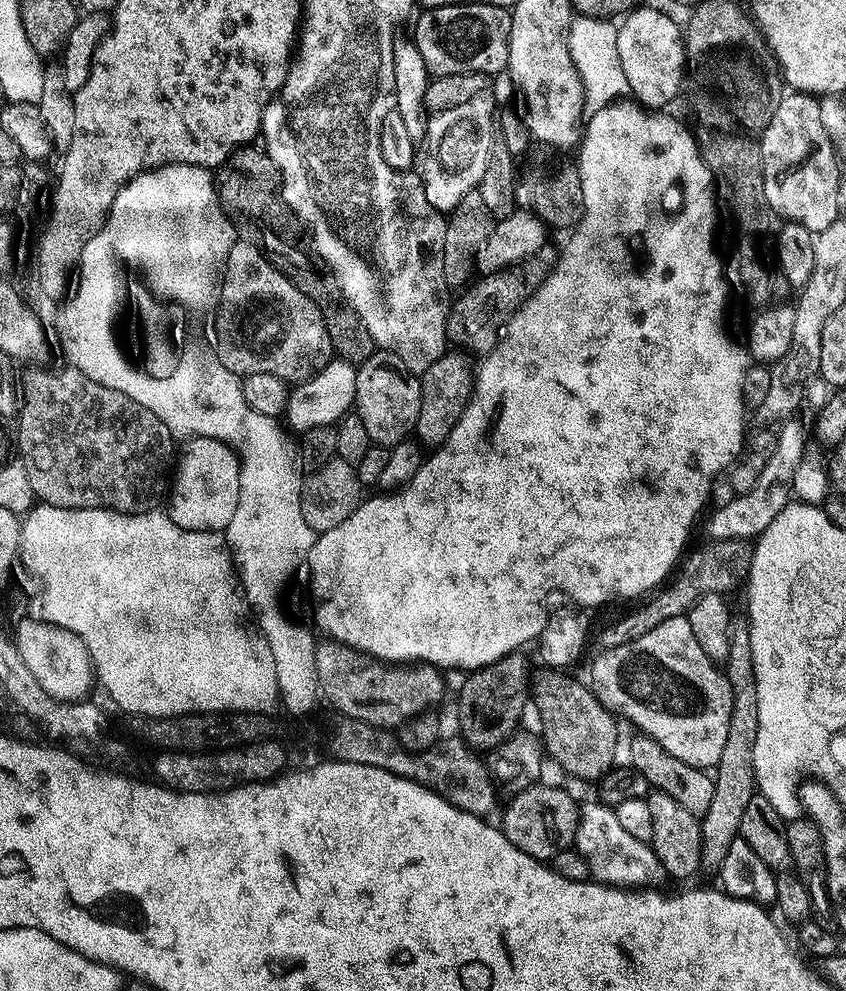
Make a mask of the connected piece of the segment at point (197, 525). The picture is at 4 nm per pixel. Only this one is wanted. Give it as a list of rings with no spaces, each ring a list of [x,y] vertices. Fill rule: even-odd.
[[[193,436],[185,439],[184,453],[174,464],[174,479],[170,484],[172,509],[166,515],[182,530],[223,533],[230,526],[236,509],[238,456],[229,445],[214,438]]]

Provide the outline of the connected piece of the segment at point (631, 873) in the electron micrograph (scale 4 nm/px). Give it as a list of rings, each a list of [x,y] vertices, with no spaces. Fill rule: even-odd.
[[[599,802],[579,805],[580,824],[576,827],[575,851],[586,858],[589,877],[593,881],[613,888],[648,890],[660,886],[666,880],[662,862],[654,854],[651,843],[647,840],[633,838],[619,824],[615,807],[608,807]],[[632,860],[636,860],[632,864]]]

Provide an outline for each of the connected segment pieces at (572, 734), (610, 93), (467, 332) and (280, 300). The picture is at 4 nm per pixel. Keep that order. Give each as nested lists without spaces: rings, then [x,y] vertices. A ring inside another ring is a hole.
[[[567,671],[540,672],[531,677],[530,700],[536,703],[536,712],[540,715],[540,728],[542,743],[547,755],[552,757],[570,774],[584,780],[597,781],[615,763],[616,754],[616,724],[617,717],[604,708],[592,692],[587,683],[579,684],[572,676],[567,676]]]
[[[577,15],[570,28],[570,56],[583,88],[583,112],[593,116],[610,101],[628,92],[626,74],[623,73],[617,50],[617,25],[609,19]]]
[[[545,242],[536,252],[523,257],[519,264],[481,275],[482,278],[465,289],[466,292],[449,307],[446,324],[449,343],[463,353],[476,355],[476,358],[487,356],[496,347],[504,324],[522,305],[527,292],[537,289],[549,276],[558,256],[557,245]]]
[[[241,239],[229,243],[220,278],[214,313],[214,351],[222,366],[226,366],[226,370],[235,376],[243,378],[250,374],[274,374],[285,382],[306,380],[334,359],[328,327],[318,306],[314,306],[314,302],[310,302],[310,298],[306,298],[298,286],[291,284],[258,250],[258,246]]]

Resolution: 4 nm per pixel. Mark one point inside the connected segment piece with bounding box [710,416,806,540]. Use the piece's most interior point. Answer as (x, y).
(746, 516)

